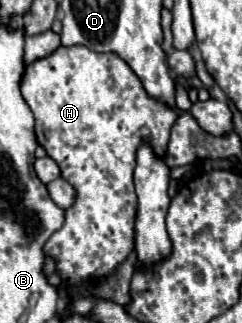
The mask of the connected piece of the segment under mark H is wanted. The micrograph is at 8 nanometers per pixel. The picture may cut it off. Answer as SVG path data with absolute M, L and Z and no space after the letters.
M84 45L58 47L50 57L28 65L20 83L24 101L34 113L36 139L52 157L62 177L76 189L76 203L66 209L66 221L58 233L46 243L46 255L58 261L58 271L68 283L86 283L88 279L106 277L134 249L134 209L136 193L132 173L136 165L136 149L142 141L150 141L156 155L162 157L168 147L170 131L180 117L176 109L154 101L144 91L134 71L114 53L96 53Z

